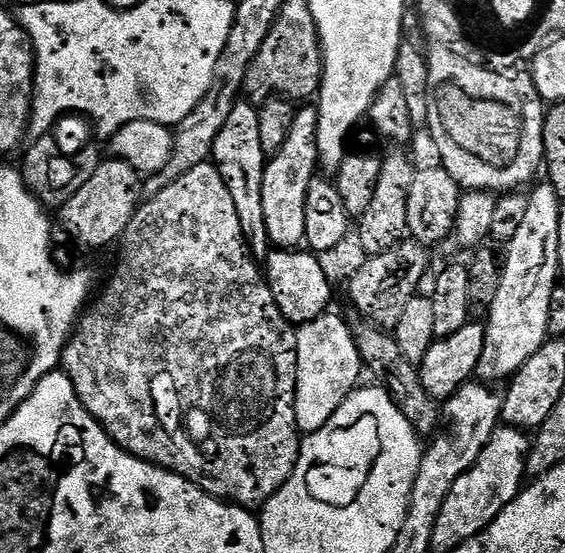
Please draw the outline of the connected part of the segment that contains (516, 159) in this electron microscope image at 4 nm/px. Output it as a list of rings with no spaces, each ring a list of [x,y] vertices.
[[[530,74],[525,78],[525,102],[513,98],[517,110],[469,102],[465,90],[428,90],[428,133],[441,165],[464,191],[485,190],[492,194],[522,189],[540,171],[545,157],[547,108]]]

